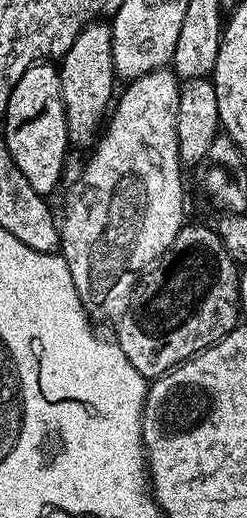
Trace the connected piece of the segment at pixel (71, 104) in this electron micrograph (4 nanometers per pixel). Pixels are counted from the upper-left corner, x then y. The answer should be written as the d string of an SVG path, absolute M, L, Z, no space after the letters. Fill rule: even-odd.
M96 19L85 25L78 39L74 39L70 51L66 51L64 56L59 58L58 68L62 83L62 103L66 111L68 144L72 147L88 144L91 146L101 132L100 124L103 123L104 116L106 116L105 121L109 116L110 106L114 101L112 84L117 84L118 81L112 54L111 24L104 22L103 25L100 19ZM96 132L98 132L97 137Z

